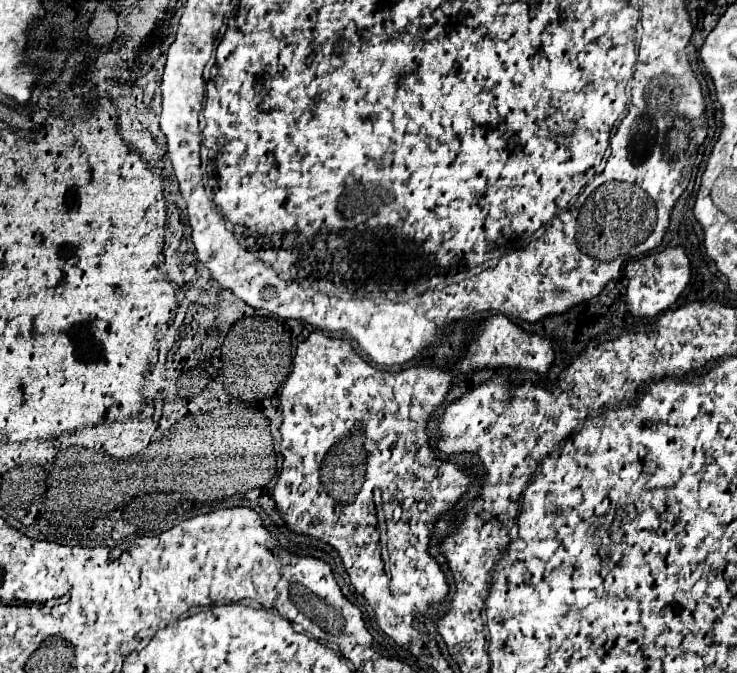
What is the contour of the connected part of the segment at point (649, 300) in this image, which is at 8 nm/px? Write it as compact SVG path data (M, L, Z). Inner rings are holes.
M674 246L666 248L660 253L651 253L642 260L628 262L626 274L628 274L628 288L626 288L626 306L629 314L652 318L658 316L660 312L667 311L668 306L672 306L678 296L684 292L684 288L690 284L690 258L686 254L684 246Z

